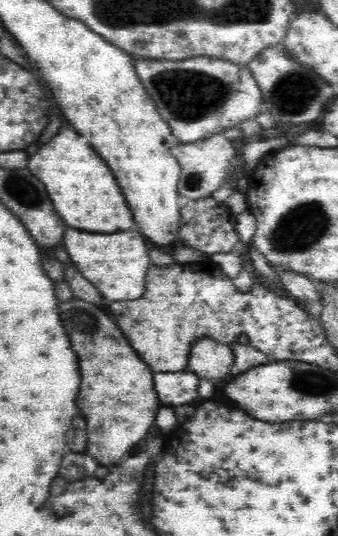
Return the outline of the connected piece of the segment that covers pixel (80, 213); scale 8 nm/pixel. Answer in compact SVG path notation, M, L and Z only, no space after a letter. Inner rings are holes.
M61 128L39 152L29 158L29 170L45 184L49 198L71 228L89 232L119 232L135 226L133 212L129 210L113 172L91 148L91 144L71 128Z

